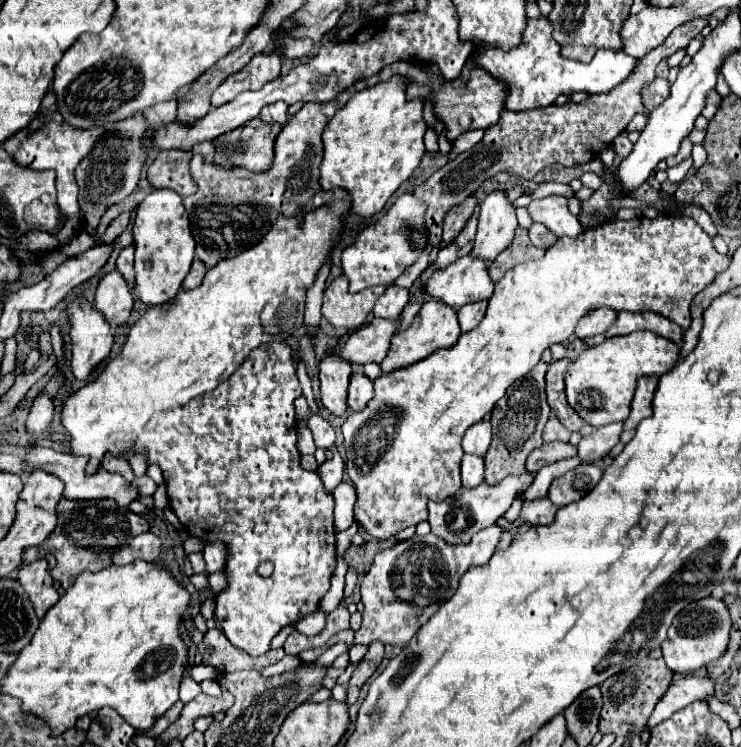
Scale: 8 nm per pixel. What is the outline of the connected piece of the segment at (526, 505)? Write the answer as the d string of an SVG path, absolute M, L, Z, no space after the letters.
M539 498L539 500L527 500L523 502L523 508L519 512L519 518L511 524L509 530L515 530L519 526L523 526L525 522L531 526L539 526L539 524L551 524L555 520L557 508L553 508L553 502L549 498Z

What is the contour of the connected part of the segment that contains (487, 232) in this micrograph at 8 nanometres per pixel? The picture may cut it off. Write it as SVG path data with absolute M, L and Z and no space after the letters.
M491 192L479 208L479 228L471 256L491 266L493 260L513 242L517 216L515 208L505 198L505 192Z

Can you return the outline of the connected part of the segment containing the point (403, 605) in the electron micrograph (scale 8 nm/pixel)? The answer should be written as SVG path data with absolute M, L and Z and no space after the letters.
M493 524L493 526L477 532L477 536L473 536L473 540L463 546L461 544L449 546L449 544L445 544L445 540L441 540L433 534L427 534L427 536L413 536L407 542L397 542L391 548L381 550L361 580L361 602L365 608L363 608L361 628L355 632L355 644L371 644L373 640L381 640L383 644L403 648L417 634L417 630L455 594L461 576L469 568L485 566L489 562L501 534L503 534L503 530L497 524Z

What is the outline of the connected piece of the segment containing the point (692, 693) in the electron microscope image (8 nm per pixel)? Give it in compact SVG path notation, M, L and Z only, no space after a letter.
M697 676L679 678L675 682L671 682L667 694L661 698L657 708L653 710L647 726L653 728L661 720L671 718L671 714L685 708L687 704L691 704L695 700L705 700L709 696L713 696L713 682L709 678L697 678Z

